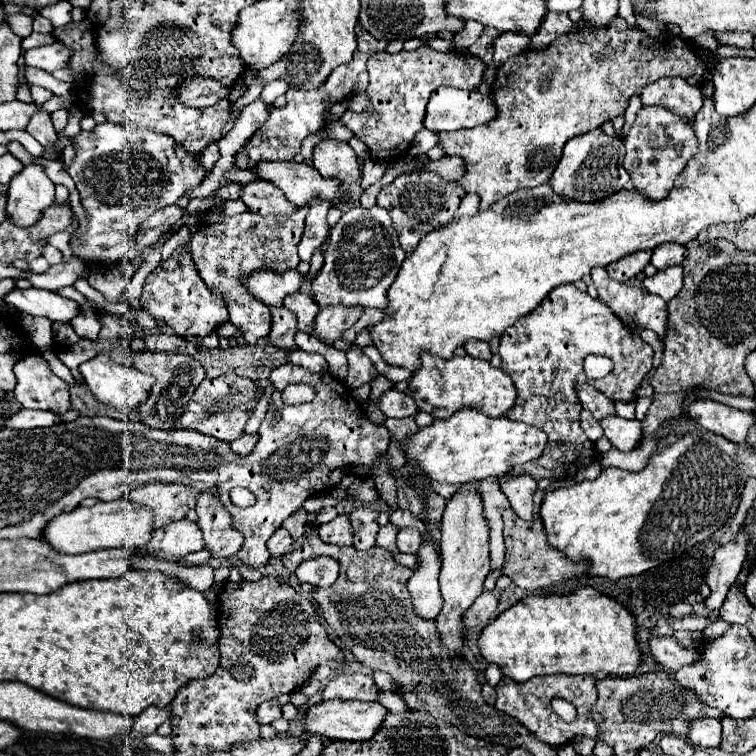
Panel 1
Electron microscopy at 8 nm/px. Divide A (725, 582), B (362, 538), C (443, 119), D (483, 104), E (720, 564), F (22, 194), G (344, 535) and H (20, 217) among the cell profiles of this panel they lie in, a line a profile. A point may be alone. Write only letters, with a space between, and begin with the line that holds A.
A E
B
C D
F H
G

